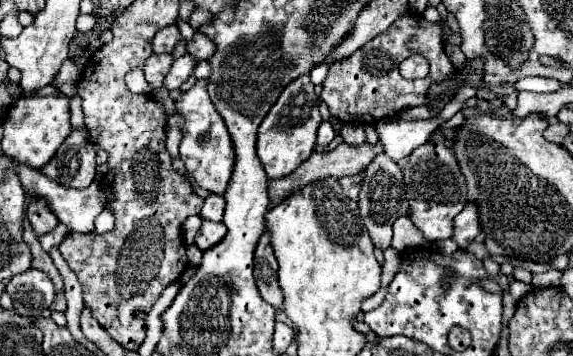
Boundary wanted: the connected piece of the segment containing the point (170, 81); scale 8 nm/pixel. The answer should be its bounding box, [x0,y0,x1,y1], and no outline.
[163,55,195,89]

